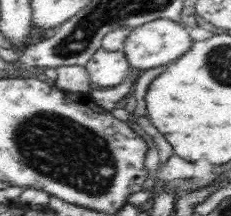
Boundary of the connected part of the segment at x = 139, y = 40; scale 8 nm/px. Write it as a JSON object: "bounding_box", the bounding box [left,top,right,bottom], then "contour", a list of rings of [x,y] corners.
{"bounding_box":[123,18,194,71],"contour":[[[158,18],[158,20],[152,20],[152,22],[130,29],[123,42],[123,52],[128,64],[136,70],[146,71],[156,68],[156,66],[172,63],[180,56],[184,56],[194,46],[194,40],[187,33],[186,26],[183,22],[172,22],[168,18]]]}

